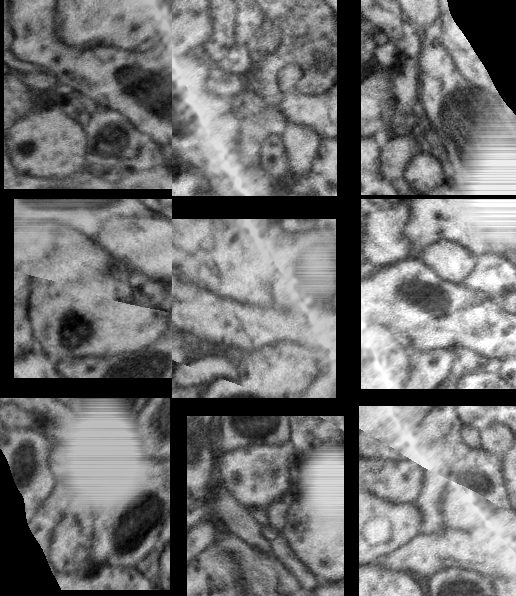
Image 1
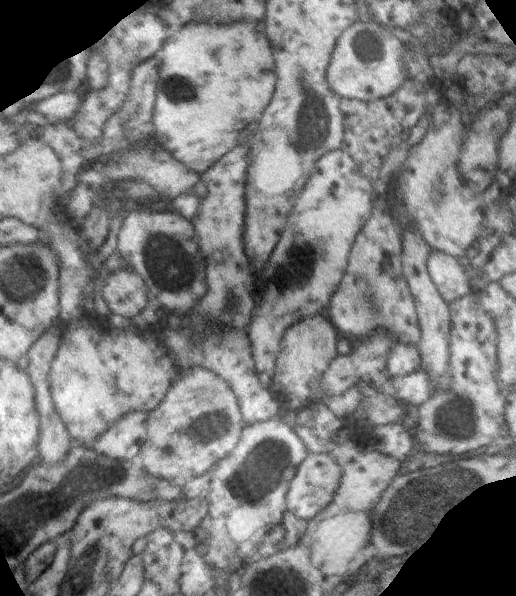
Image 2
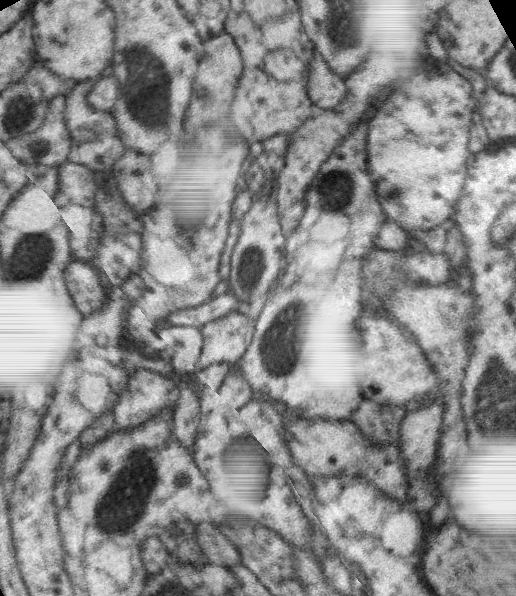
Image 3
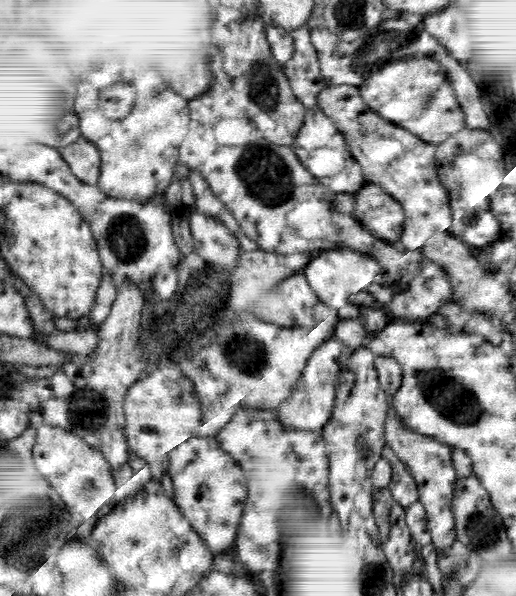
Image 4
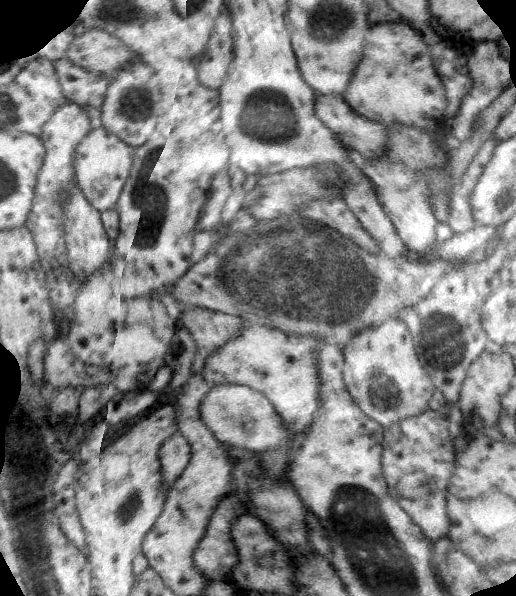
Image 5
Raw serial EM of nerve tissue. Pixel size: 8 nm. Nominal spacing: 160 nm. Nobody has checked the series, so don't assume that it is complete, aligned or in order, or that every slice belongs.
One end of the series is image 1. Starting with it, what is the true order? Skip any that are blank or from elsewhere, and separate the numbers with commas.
1, 2, 3, 4, 5

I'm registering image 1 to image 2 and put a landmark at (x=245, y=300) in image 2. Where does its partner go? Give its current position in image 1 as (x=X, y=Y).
(x=250, y=337)

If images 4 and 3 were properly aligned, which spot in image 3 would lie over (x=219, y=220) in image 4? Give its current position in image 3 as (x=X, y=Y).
(x=246, y=234)

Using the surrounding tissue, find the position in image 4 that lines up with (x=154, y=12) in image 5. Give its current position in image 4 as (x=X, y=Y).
(x=222, y=23)

